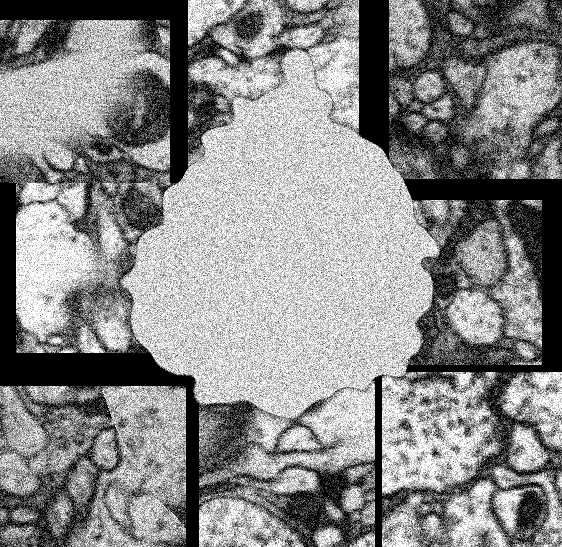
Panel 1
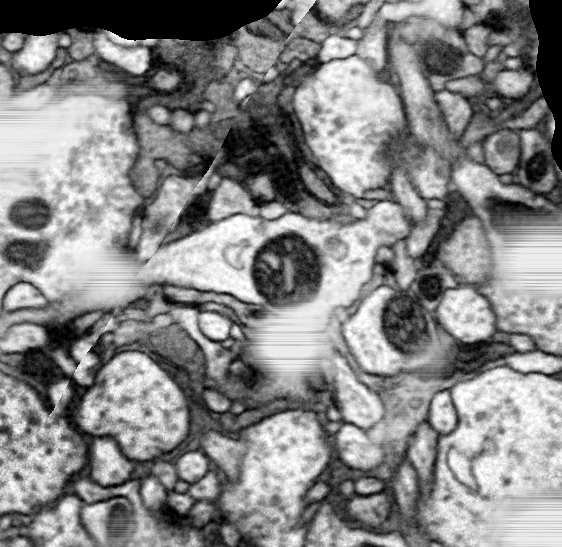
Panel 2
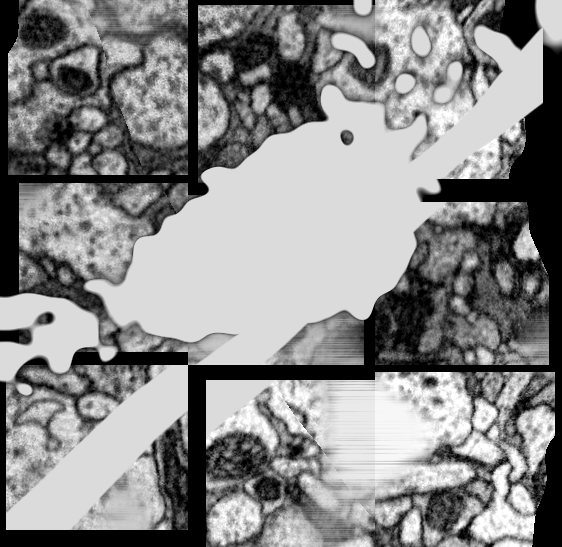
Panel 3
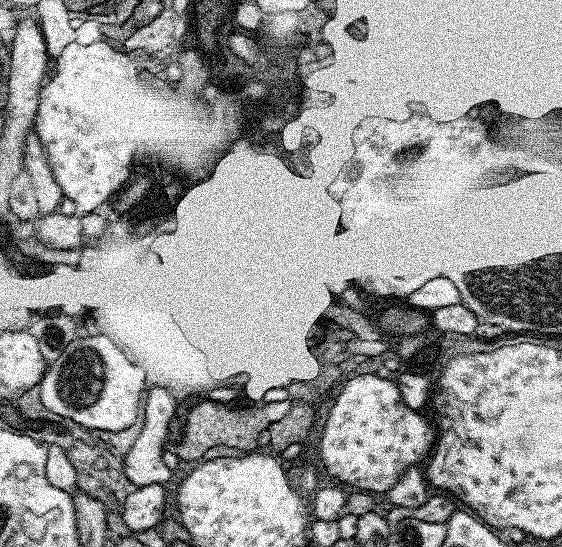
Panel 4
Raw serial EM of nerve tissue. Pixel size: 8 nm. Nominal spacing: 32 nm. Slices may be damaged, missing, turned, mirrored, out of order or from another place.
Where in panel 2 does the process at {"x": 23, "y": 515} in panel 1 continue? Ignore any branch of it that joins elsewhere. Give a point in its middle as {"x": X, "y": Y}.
{"x": 363, "y": 485}

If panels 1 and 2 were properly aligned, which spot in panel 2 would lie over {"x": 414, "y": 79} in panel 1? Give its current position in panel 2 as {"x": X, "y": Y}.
{"x": 177, "y": 460}

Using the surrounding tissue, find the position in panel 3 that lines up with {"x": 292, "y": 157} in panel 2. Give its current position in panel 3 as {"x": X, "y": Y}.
{"x": 379, "y": 358}

